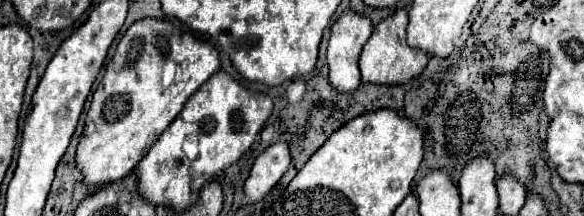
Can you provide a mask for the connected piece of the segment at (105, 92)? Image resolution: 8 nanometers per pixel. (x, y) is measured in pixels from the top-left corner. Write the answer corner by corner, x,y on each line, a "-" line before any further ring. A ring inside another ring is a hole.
141,18
133,22
133,26
125,32
113,58
109,60
105,74
93,94
91,108
85,118
85,130
81,134
81,142
77,146
77,170
83,172
85,184
103,186
107,182
115,182
127,176
141,158
149,152
149,148
157,142
163,130
177,118
183,110
187,98
199,90
203,82
211,74
219,70
219,50
207,40
195,38
193,32
177,32
163,24
171,24
169,20
159,18

